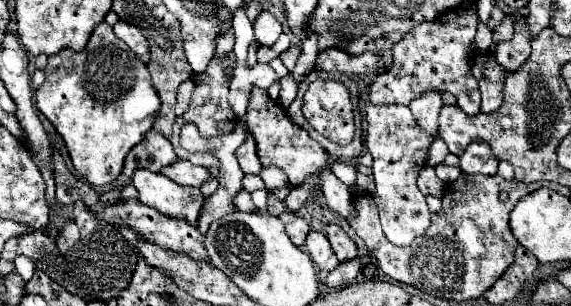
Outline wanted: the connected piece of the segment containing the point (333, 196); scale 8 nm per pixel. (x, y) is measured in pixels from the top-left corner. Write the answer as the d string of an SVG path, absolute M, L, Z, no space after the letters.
M330 170L320 172L320 188L326 198L326 204L334 212L338 212L344 218L356 216L356 210L352 208L352 194L350 194L348 186L344 186Z

